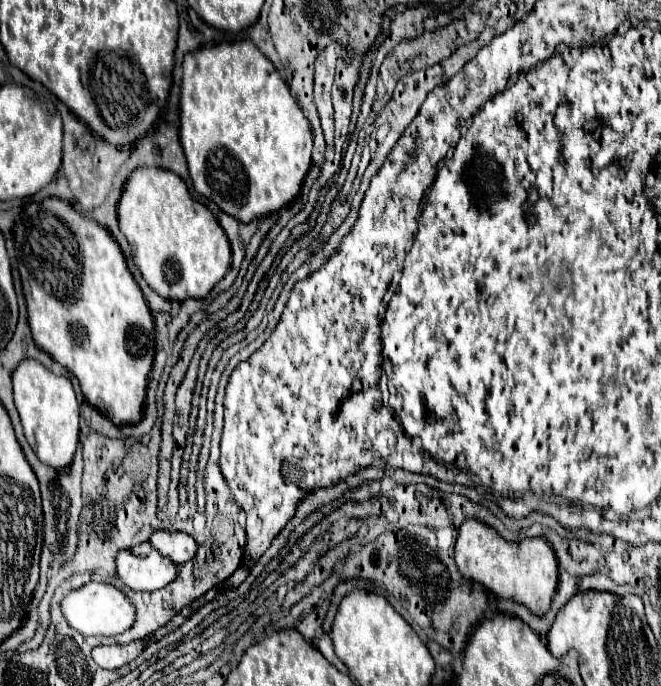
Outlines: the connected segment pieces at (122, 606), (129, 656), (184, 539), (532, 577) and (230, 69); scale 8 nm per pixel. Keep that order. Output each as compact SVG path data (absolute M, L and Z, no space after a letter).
M90 582L90 584L66 594L66 598L62 600L62 614L66 616L70 626L76 628L78 632L82 632L84 636L122 634L136 620L136 608L134 608L132 600L122 590L118 590L116 586L106 584L106 582Z
M144 640L140 642L132 642L132 644L112 644L112 646L96 646L92 650L92 658L100 668L106 670L118 670L120 666L126 666L128 662L132 662L142 650L144 650Z
M158 530L152 534L150 538L152 546L156 546L156 550L160 550L160 554L172 558L172 562L182 564L194 558L196 550L198 550L198 542L180 530Z
M468 518L462 522L454 546L454 560L460 574L500 598L510 598L526 606L532 614L544 616L550 610L558 586L558 562L554 550L544 538L528 538L524 542L504 542L490 526Z
M244 40L186 54L182 68L180 144L186 154L194 190L214 200L222 212L244 224L278 212L292 202L300 194L304 176L312 166L312 128L272 62L254 42Z

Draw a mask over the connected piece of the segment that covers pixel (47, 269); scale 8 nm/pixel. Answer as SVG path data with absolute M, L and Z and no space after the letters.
M60 198L32 202L14 226L18 272L22 276L28 322L36 346L46 350L58 364L68 368L80 382L84 398L116 426L142 420L148 376L152 370L156 340L154 318L134 282L120 246L94 220L82 216L74 206Z

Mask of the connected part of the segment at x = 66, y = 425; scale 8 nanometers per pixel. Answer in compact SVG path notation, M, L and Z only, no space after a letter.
M36 360L20 362L12 374L14 382L14 402L20 412L24 426L24 436L34 450L34 454L54 470L62 472L70 466L76 446L78 446L78 402L74 396L72 382L66 376L56 376L46 366Z

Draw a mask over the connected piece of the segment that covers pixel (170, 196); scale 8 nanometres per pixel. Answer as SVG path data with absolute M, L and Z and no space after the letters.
M138 168L130 174L118 206L120 230L130 242L134 264L142 272L148 286L162 298L172 302L184 302L188 298L202 300L226 276L230 268L230 242L212 212L208 212L206 206L190 196L184 180L178 174L172 172L172 176L144 176L144 172L144 168Z

